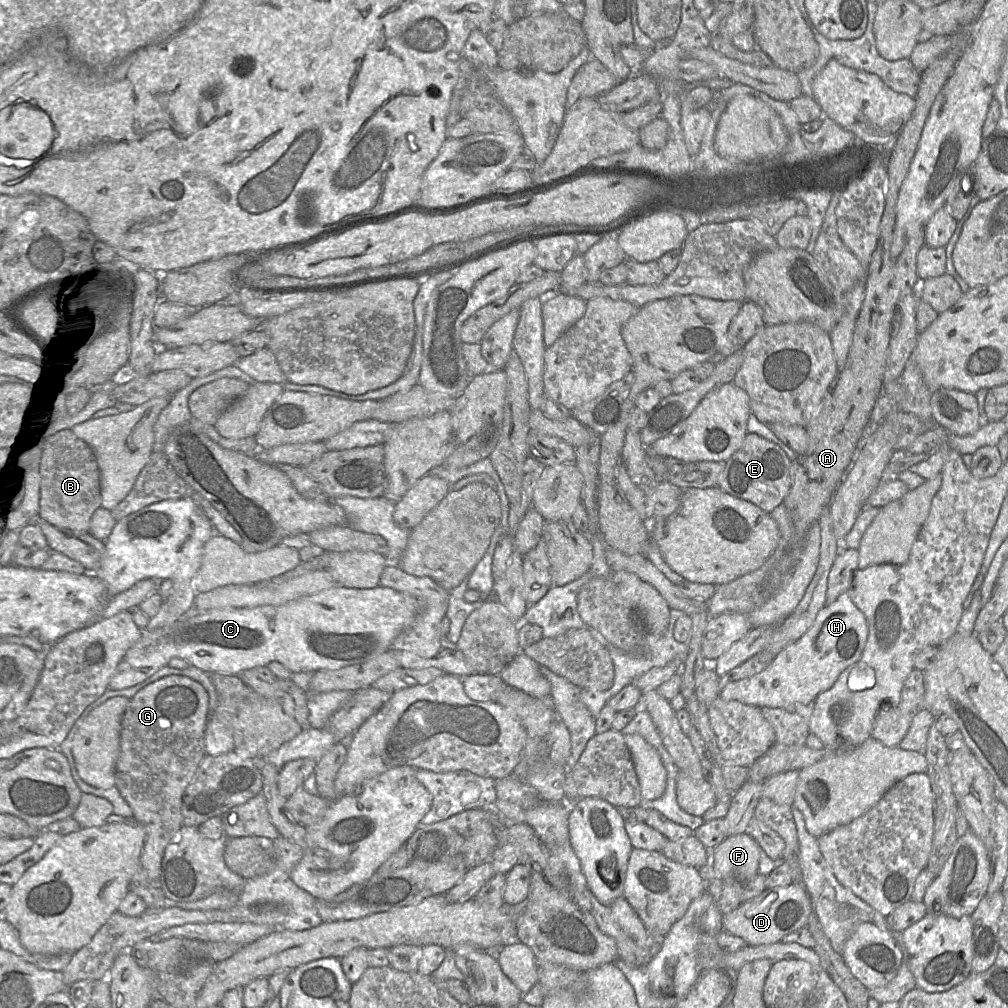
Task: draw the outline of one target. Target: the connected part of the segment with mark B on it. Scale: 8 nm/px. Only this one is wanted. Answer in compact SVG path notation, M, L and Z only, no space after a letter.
M73 433L45 447L39 517L60 530L89 533L92 516L100 507L100 470L93 450Z

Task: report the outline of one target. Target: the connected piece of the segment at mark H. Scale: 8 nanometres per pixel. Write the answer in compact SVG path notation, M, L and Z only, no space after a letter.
M844 592L834 602L824 605L807 631L783 648L763 671L726 684L720 689L719 698L759 708L795 709L796 705L814 702L847 667L859 661L867 638L865 615Z

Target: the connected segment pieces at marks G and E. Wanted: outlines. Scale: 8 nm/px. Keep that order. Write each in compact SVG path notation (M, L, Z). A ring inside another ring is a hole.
M178 675L163 677L138 691L129 700L122 718L115 787L131 807L133 817L144 826L146 831L138 869L131 878L129 891L144 900L147 910L161 909L168 904L161 887L161 863L166 847L177 838L183 827L183 793L206 755L205 729L209 718L209 697L205 688L189 677Z
M748 433L739 449L725 462L717 486L736 498L746 500L770 513L781 504L791 487L791 462L776 443Z

